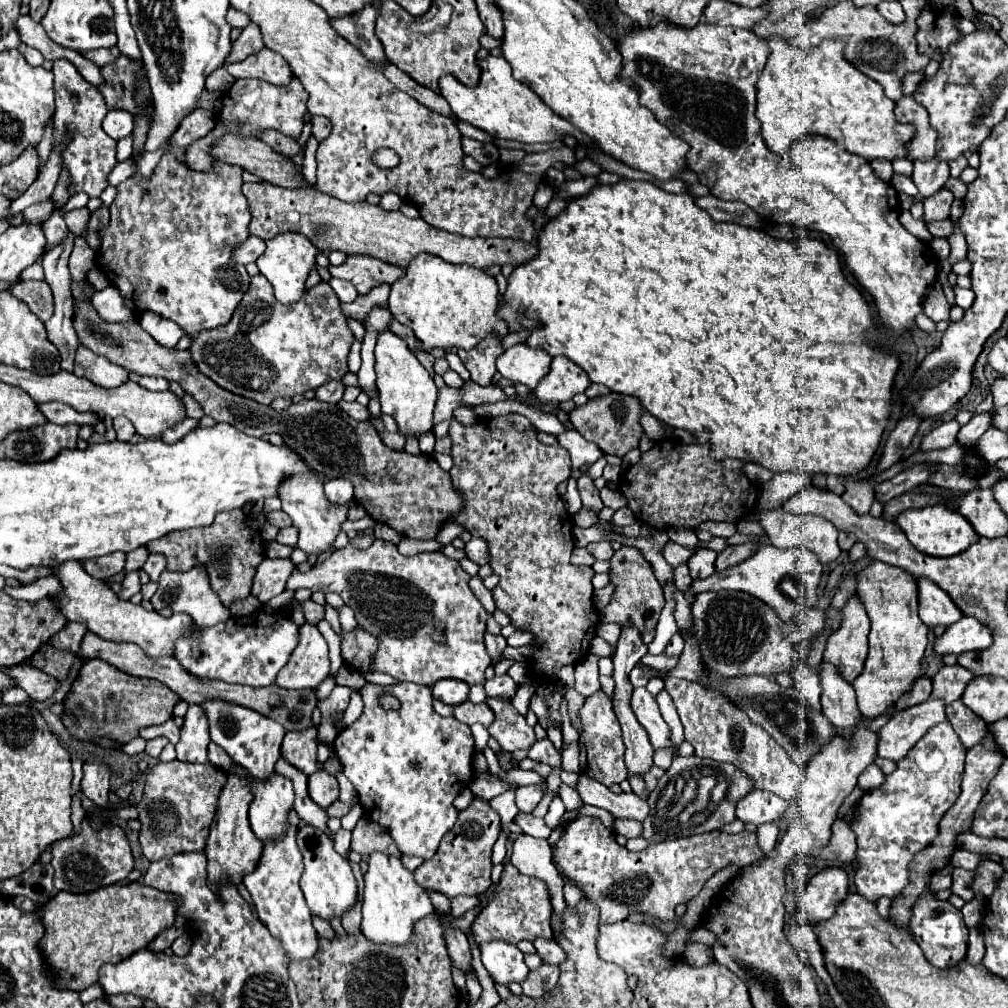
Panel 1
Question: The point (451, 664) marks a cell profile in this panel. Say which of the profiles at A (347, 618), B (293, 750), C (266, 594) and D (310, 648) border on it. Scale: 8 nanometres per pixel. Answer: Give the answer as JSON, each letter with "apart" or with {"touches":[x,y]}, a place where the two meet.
{"A":{"touches":[353,614]},"B":"apart","C":{"touches":[289,577]},"D":"apart"}

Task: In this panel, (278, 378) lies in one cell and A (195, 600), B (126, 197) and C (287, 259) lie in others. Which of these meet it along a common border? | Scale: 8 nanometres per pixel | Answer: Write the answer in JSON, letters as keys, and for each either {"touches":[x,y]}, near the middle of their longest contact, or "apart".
{"A":"apart","B":{"touches":[232,316]},"C":{"touches":[276,296]}}

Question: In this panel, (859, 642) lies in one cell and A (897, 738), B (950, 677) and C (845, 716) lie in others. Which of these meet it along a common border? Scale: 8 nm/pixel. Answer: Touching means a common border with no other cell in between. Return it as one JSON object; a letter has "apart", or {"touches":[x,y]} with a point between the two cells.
{"A":"apart","B":"apart","C":{"touches":[838,669]}}

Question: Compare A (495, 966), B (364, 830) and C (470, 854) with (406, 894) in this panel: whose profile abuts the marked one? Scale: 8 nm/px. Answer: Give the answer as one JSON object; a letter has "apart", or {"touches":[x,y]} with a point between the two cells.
{"A":"apart","B":{"touches":[385,854]},"C":{"touches":[418,884]}}

